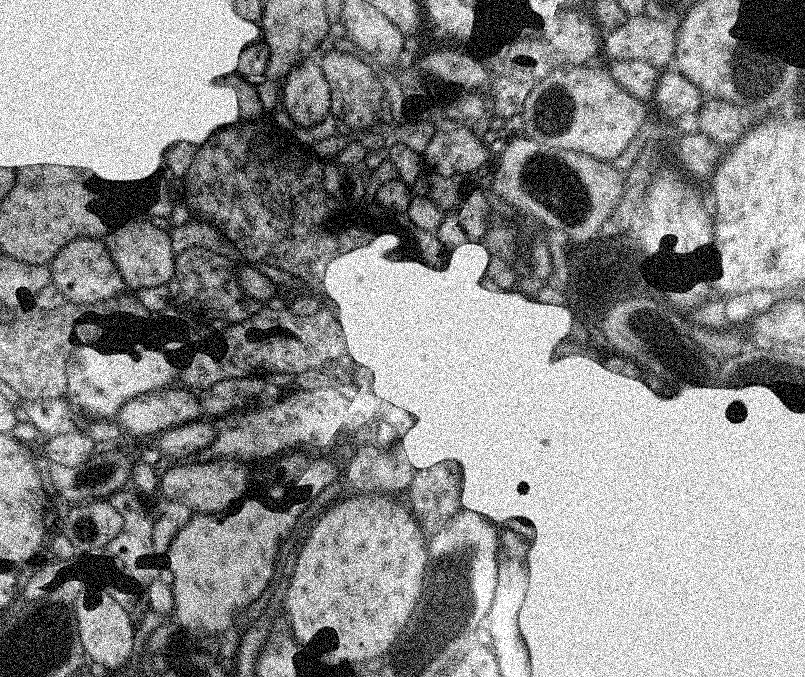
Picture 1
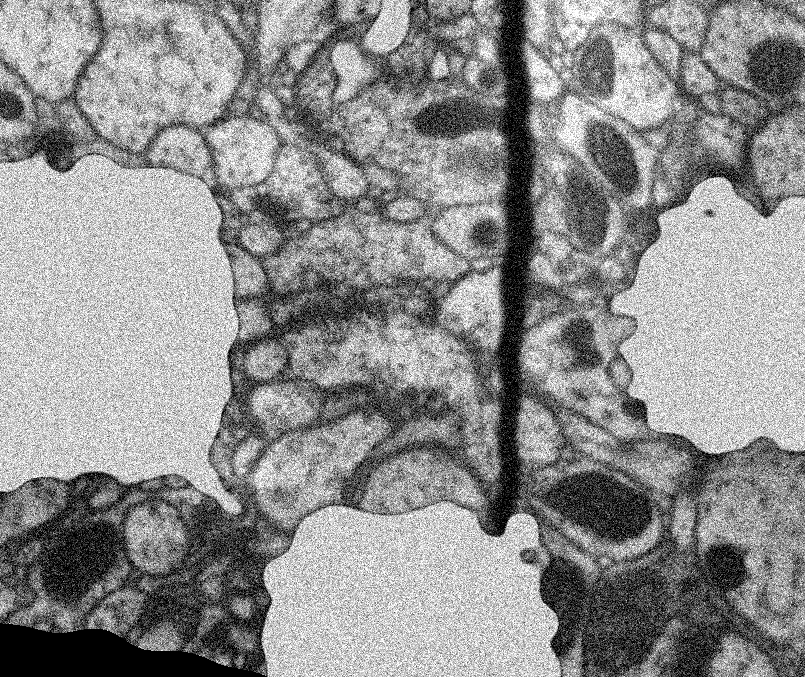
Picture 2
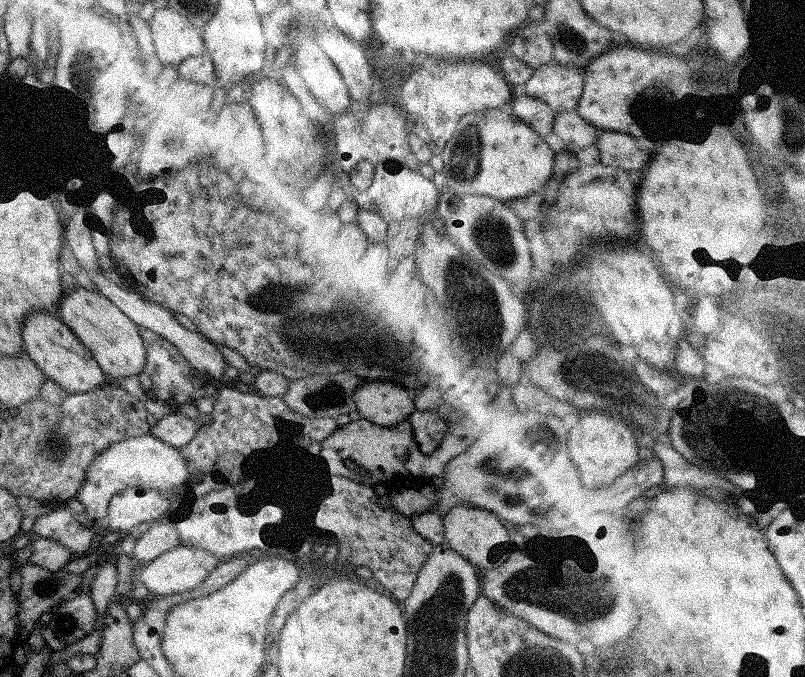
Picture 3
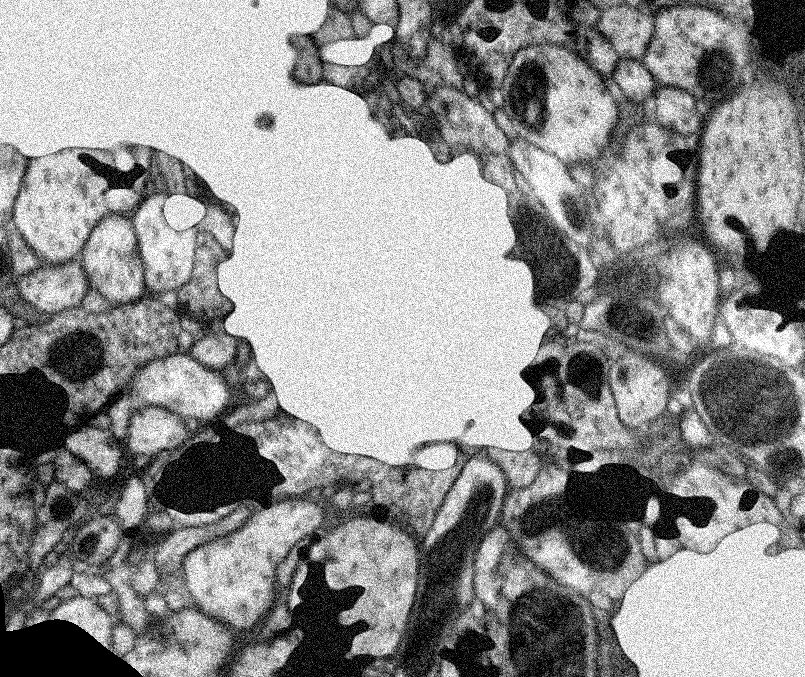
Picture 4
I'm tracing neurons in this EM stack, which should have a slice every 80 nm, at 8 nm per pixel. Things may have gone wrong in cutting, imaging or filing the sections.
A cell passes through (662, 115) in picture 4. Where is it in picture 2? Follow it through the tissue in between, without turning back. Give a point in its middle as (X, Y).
(744, 108)

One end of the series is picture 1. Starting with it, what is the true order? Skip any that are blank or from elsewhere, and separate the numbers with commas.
1, 2, 3, 4

